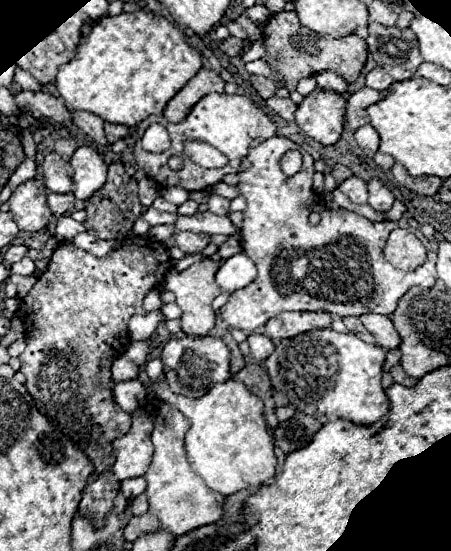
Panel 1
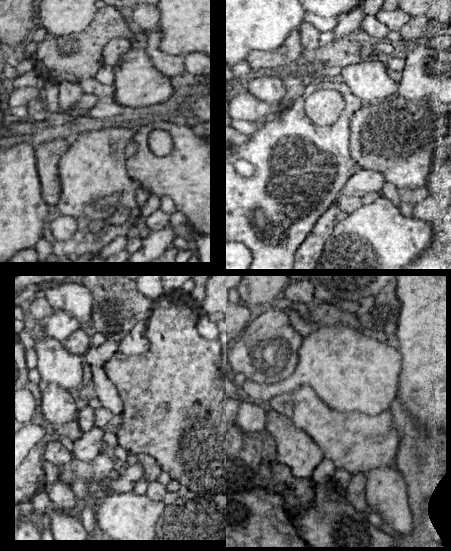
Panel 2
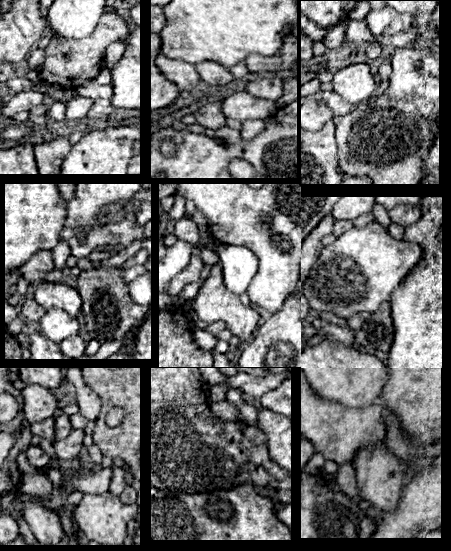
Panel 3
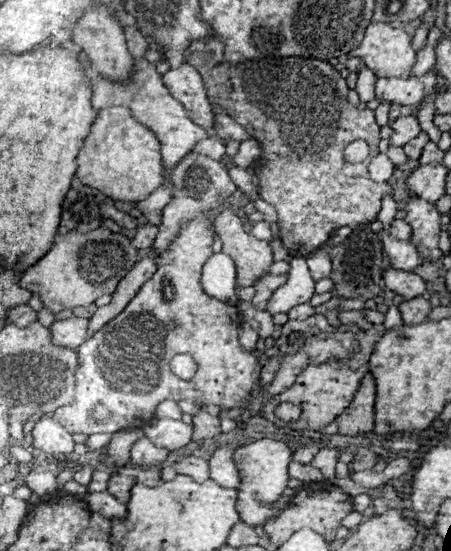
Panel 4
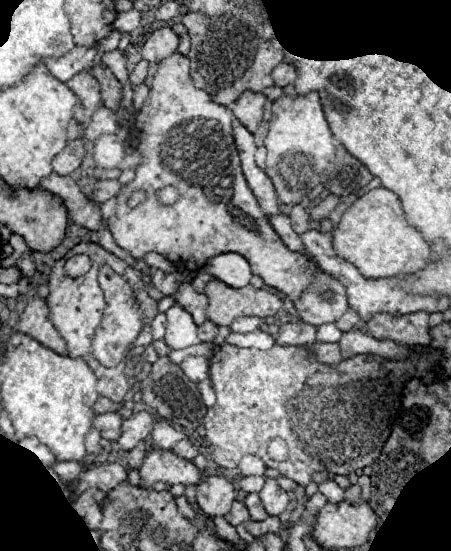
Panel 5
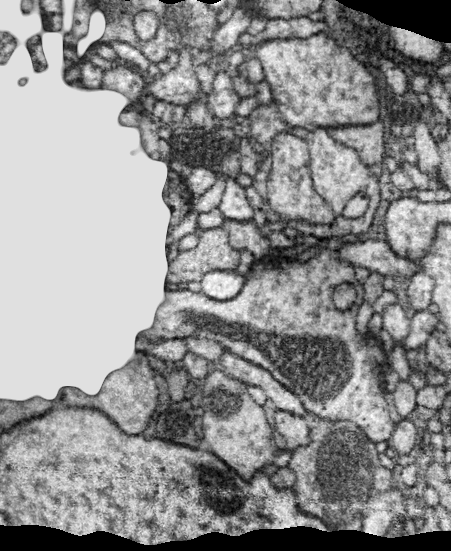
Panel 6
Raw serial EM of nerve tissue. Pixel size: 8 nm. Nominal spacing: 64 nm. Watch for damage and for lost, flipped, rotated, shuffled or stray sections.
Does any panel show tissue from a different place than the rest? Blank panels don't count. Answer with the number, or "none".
none

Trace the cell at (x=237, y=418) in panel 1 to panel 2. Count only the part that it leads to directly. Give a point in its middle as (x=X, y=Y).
(x=352, y=373)

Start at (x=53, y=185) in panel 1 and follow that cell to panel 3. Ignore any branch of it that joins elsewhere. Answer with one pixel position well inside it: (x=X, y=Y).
(x=53, y=325)

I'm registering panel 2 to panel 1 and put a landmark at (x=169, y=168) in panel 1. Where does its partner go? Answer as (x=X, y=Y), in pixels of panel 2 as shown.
(x=93, y=234)

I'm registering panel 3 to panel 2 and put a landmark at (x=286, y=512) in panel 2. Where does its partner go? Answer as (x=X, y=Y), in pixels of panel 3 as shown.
(x=278, y=514)

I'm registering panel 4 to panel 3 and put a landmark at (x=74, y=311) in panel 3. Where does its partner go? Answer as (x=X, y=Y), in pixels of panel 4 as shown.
(x=389, y=264)

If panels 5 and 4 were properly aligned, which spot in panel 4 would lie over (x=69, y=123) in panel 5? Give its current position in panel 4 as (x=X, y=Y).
(x=163, y=485)

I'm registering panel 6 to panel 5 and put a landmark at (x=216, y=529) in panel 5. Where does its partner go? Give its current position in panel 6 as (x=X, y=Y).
(x=100, y=55)

